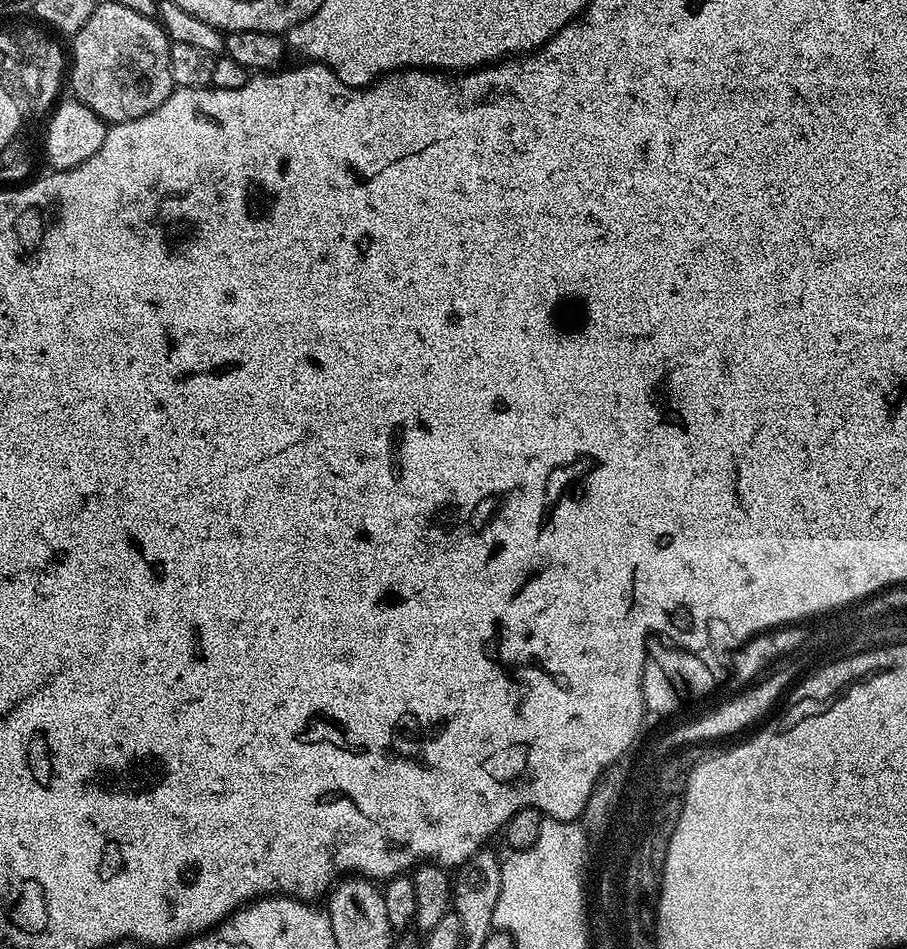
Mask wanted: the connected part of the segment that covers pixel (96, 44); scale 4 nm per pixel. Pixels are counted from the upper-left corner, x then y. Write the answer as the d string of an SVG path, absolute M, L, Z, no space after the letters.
M115 2L97 3L96 9L71 37L70 74L75 99L109 125L142 118L172 95L170 41L168 33L153 17L134 14Z

